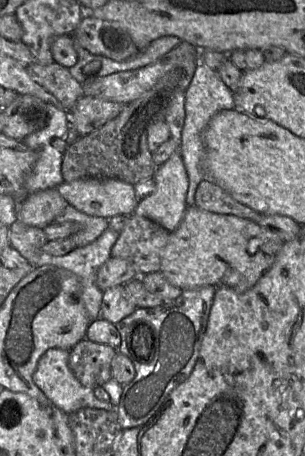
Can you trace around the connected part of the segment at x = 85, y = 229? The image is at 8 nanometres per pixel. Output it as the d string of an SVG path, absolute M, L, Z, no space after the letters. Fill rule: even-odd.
M68 205L63 214L53 223L65 221L79 226L76 237L77 247L84 247L95 241L109 227L107 218L87 215L71 205Z

